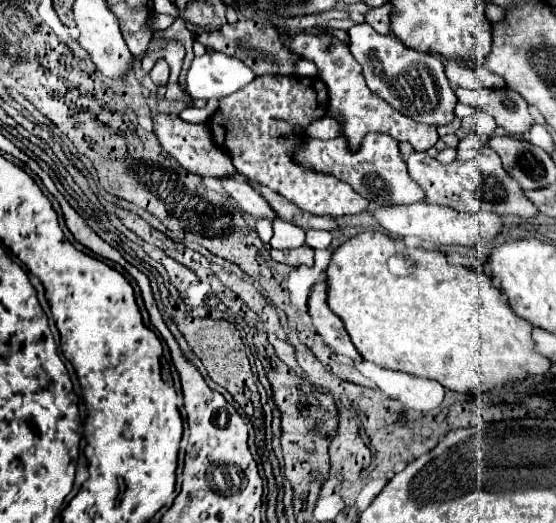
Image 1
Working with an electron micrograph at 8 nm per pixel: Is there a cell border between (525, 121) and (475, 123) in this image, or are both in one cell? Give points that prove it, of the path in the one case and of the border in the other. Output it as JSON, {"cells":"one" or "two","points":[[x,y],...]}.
{"cells":"two","points":[[477,110],[487,113],[489,116],[492,116],[496,120],[497,128],[499,130]]}

